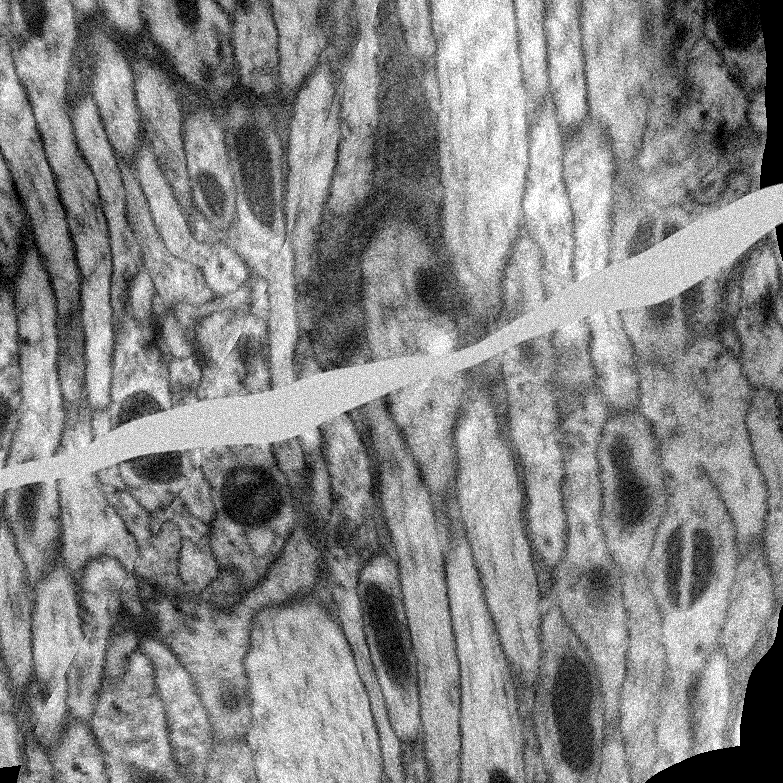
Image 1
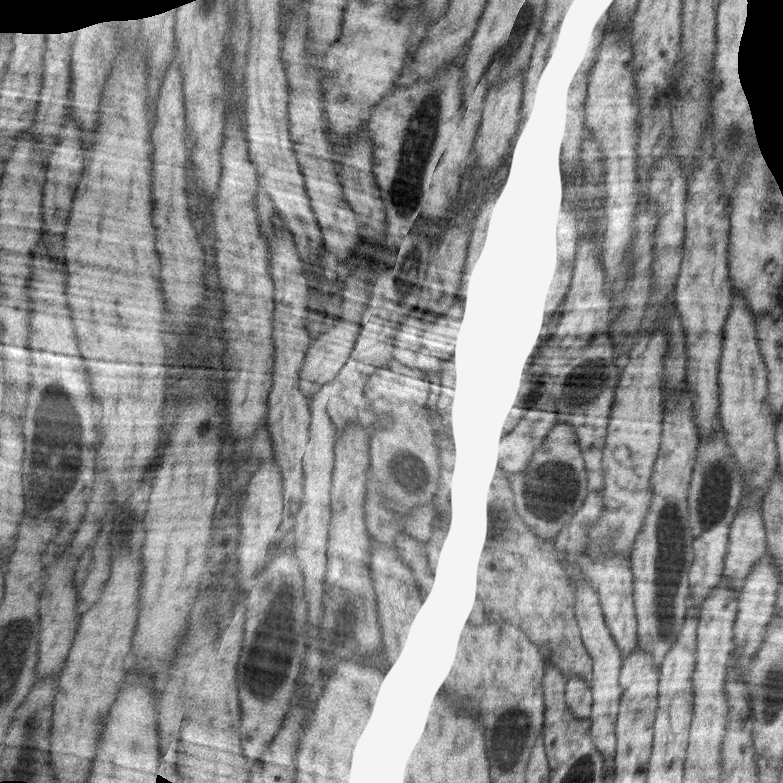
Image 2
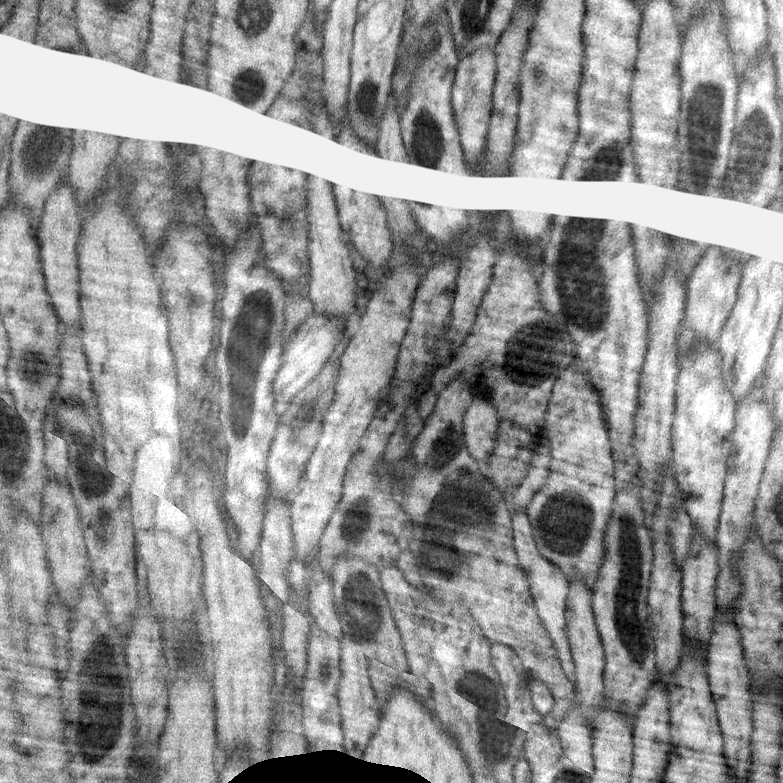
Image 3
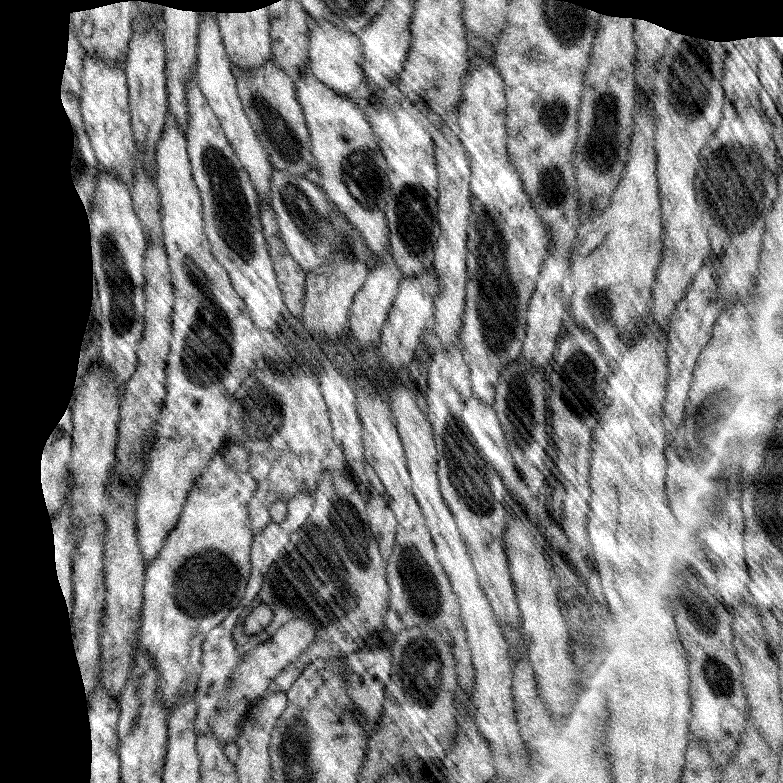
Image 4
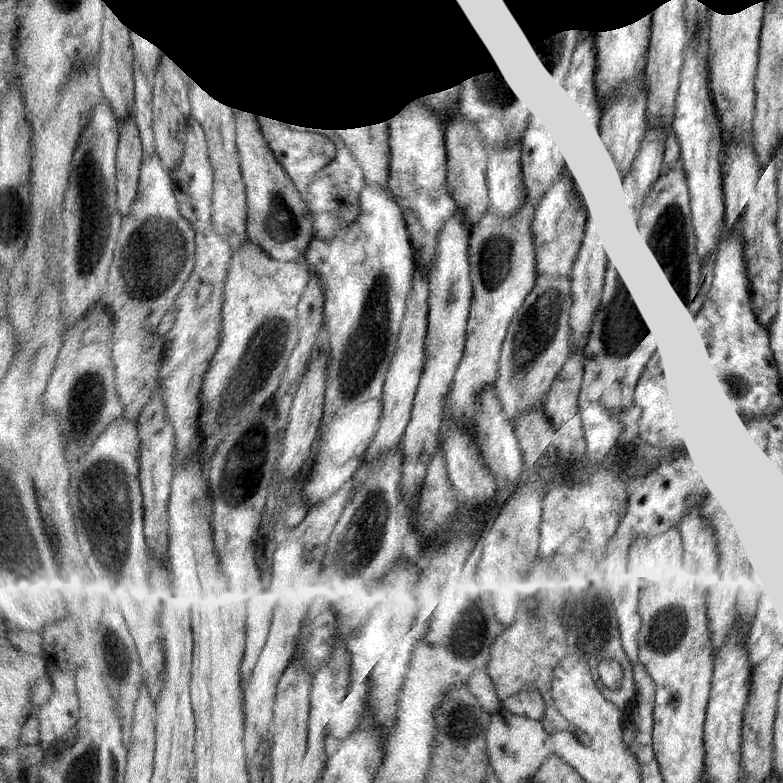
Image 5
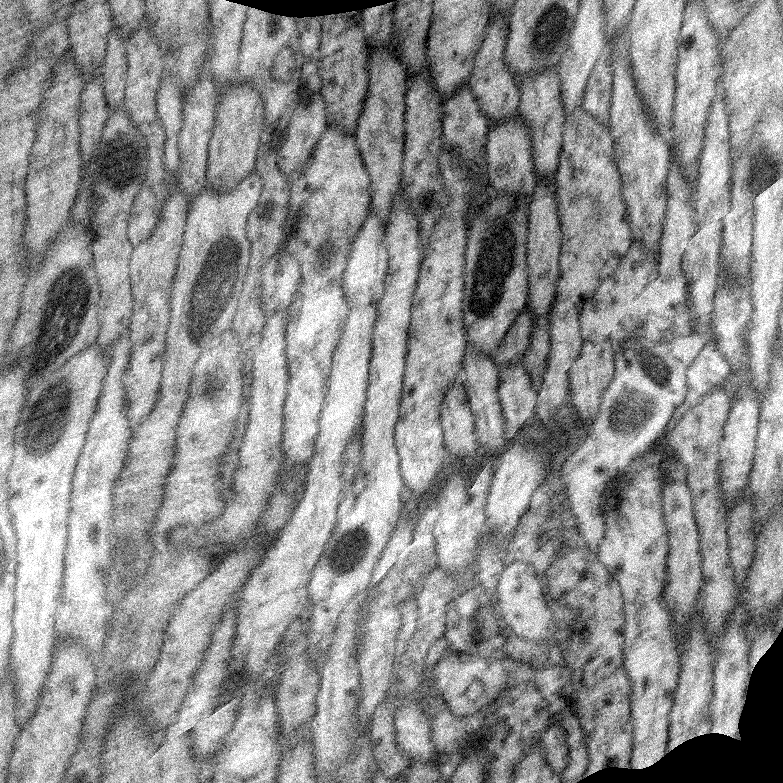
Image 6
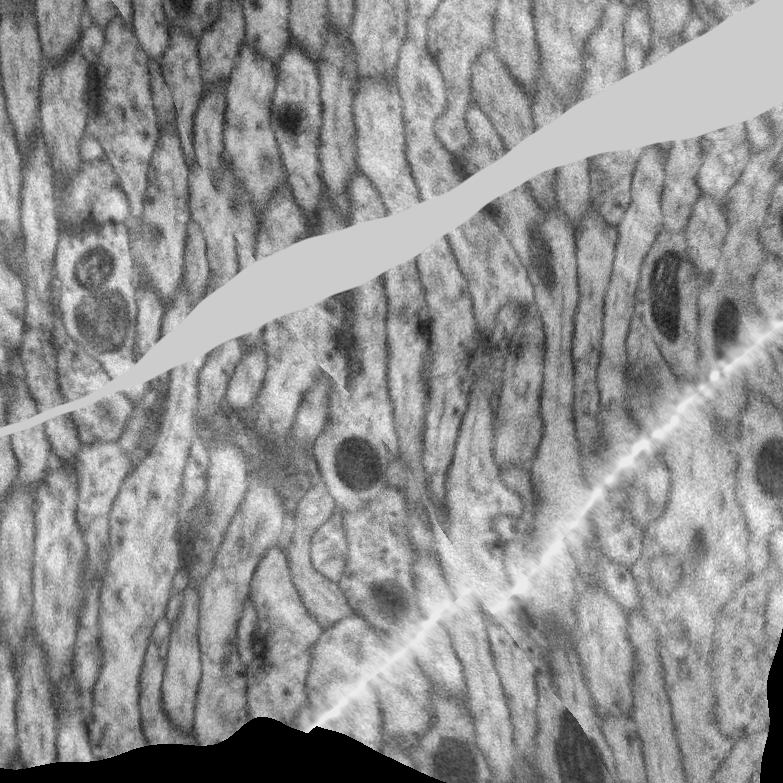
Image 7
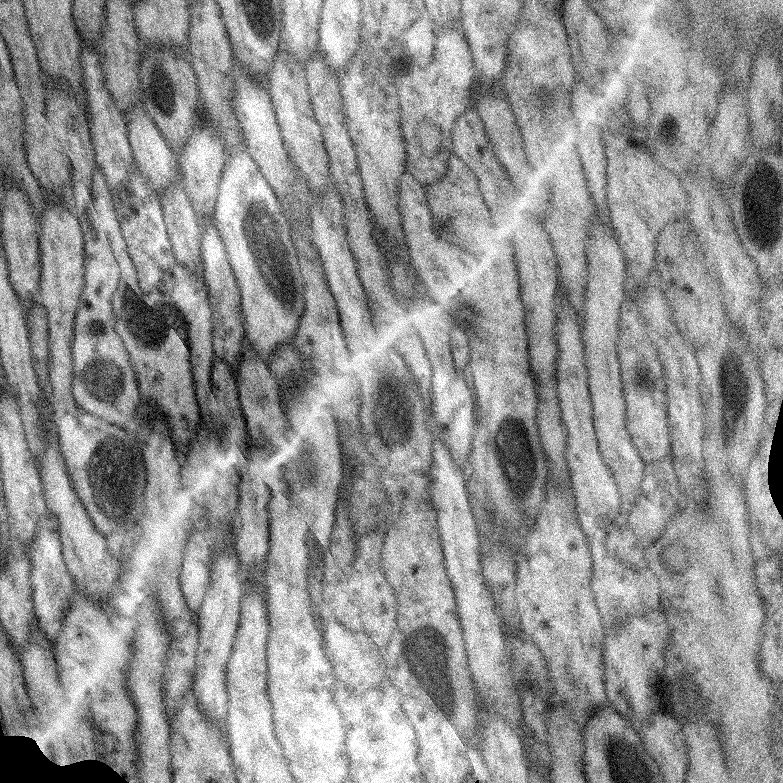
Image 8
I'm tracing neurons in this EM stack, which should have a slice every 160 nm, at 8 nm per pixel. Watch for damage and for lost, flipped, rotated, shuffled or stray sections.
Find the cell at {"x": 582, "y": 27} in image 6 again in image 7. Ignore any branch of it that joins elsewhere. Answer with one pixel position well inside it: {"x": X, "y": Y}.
{"x": 149, "y": 32}

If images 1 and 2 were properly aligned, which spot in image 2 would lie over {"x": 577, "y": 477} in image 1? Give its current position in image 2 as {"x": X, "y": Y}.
{"x": 43, "y": 551}

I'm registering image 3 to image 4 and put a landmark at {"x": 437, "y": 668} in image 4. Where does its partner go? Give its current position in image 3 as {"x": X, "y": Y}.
{"x": 345, "y": 608}

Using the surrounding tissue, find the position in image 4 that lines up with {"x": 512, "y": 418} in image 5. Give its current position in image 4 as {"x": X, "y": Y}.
{"x": 346, "y": 334}

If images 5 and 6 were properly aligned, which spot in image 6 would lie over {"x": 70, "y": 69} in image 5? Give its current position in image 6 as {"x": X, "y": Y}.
{"x": 32, "y": 0}

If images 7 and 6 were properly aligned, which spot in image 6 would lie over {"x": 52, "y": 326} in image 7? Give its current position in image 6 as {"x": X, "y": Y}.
{"x": 691, "y": 413}

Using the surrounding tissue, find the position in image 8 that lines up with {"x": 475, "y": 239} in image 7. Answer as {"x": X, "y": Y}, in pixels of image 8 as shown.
{"x": 434, "y": 250}

